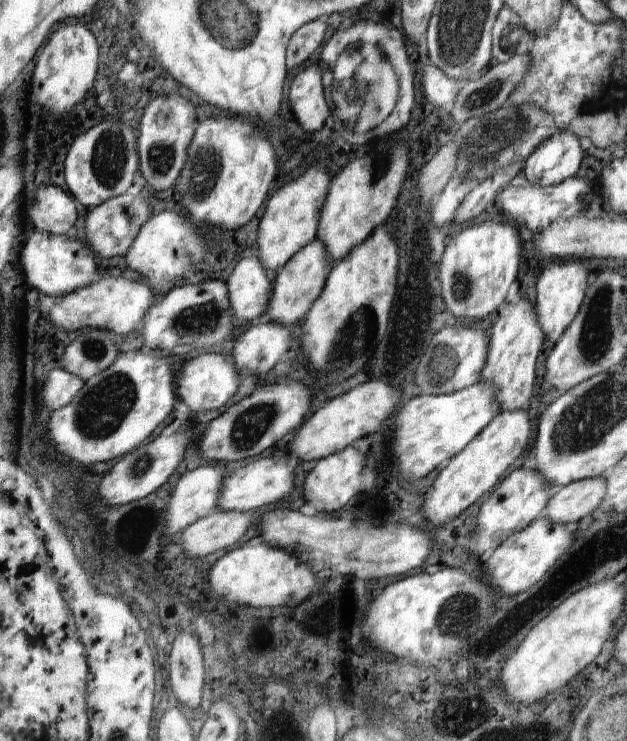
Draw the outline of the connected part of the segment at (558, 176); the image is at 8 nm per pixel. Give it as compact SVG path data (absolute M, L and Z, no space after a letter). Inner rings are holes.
M564 131L550 136L523 162L521 172L530 185L547 187L574 177L586 155L586 143Z

